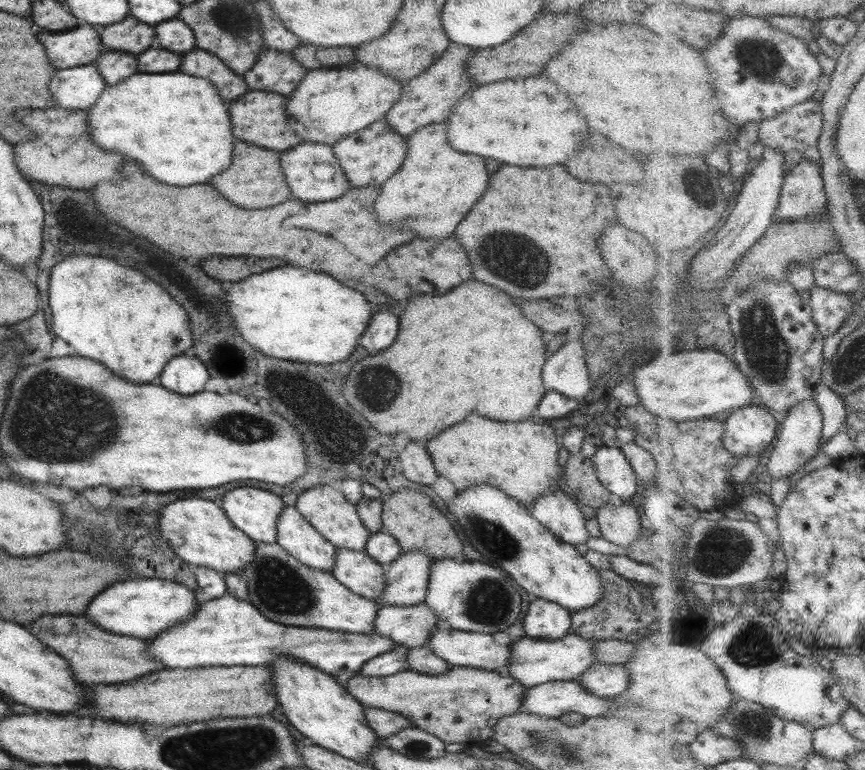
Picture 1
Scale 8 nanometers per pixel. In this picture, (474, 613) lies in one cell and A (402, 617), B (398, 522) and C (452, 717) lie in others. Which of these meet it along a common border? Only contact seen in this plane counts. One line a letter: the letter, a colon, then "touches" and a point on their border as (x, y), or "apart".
A: touches (431, 612)
B: touches (446, 557)
C: apart

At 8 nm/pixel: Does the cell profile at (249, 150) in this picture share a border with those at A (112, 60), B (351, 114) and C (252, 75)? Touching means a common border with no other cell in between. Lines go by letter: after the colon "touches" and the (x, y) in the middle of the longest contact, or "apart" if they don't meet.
A: apart
B: apart
C: apart

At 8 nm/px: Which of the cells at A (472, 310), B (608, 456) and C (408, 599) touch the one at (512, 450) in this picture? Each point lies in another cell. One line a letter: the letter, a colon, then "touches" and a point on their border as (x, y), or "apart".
A: touches (478, 415)
B: apart
C: apart

